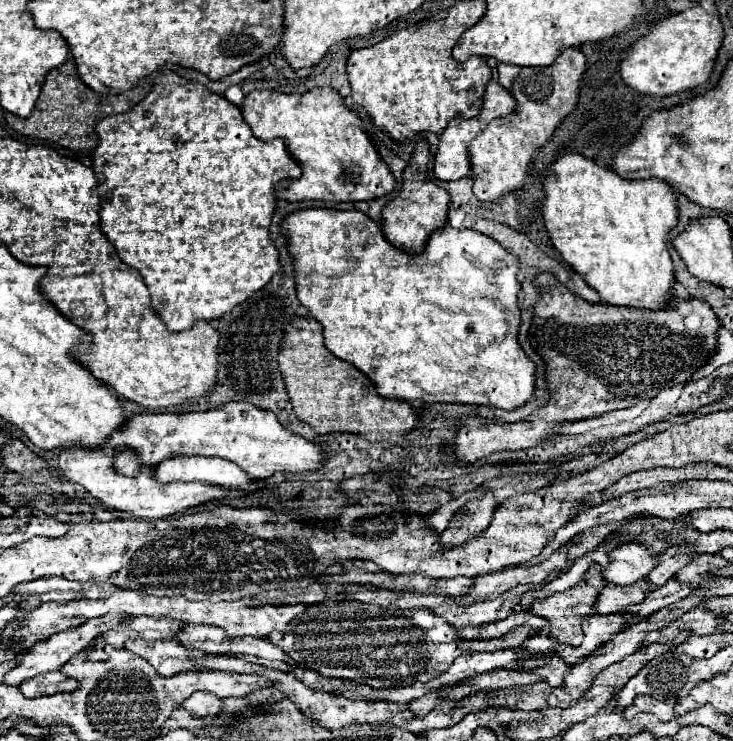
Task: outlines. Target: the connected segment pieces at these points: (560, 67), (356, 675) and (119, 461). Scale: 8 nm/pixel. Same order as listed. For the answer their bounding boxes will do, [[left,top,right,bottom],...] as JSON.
[[468,48,584,202],[270,600,466,688],[114,446,142,476]]

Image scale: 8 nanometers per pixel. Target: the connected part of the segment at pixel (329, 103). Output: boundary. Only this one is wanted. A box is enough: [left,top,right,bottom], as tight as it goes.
[240,88,396,202]

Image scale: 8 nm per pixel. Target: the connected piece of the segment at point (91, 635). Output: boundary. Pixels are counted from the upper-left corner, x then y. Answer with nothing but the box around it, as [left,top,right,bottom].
[4,612,124,686]

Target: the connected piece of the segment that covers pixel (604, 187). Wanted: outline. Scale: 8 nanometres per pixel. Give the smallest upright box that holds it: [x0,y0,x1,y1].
[542,153,678,310]

